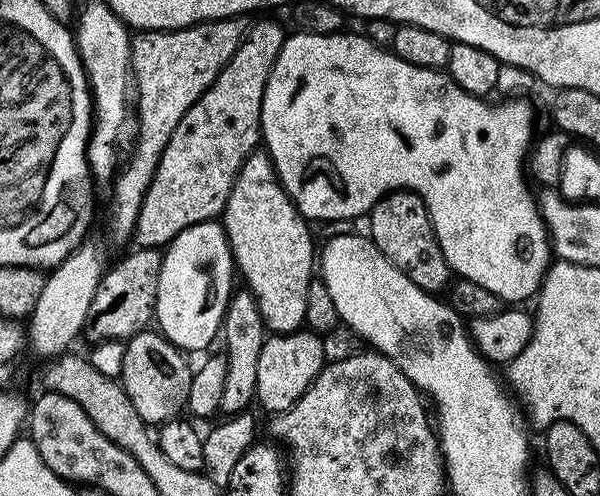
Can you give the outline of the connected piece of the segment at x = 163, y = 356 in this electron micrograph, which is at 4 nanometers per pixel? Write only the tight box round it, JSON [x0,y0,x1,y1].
[118,330,193,426]

